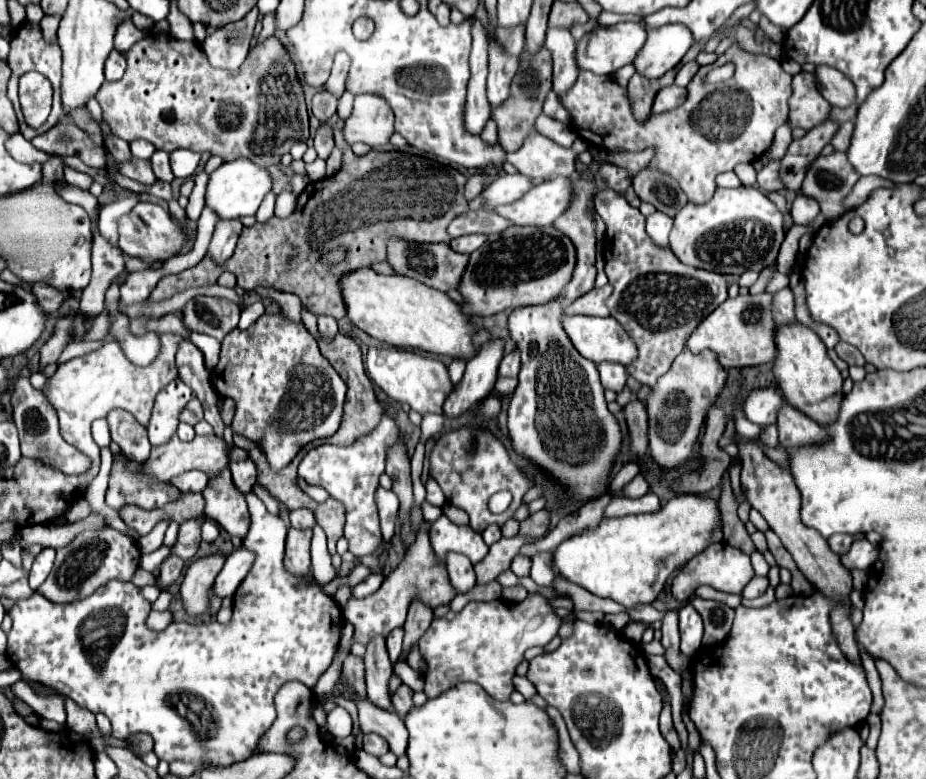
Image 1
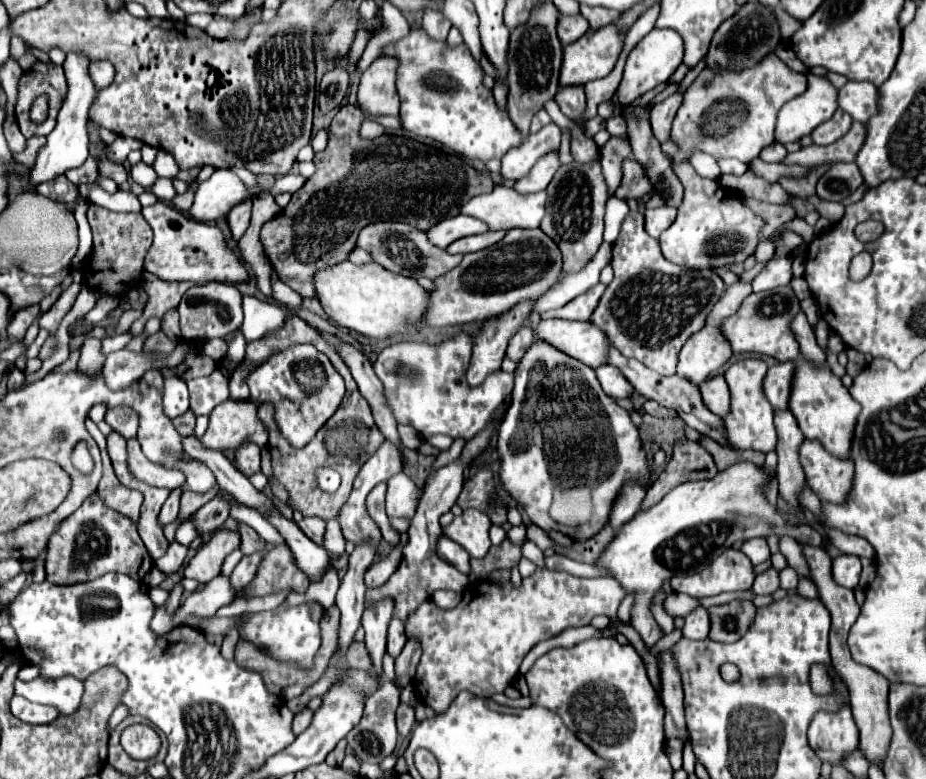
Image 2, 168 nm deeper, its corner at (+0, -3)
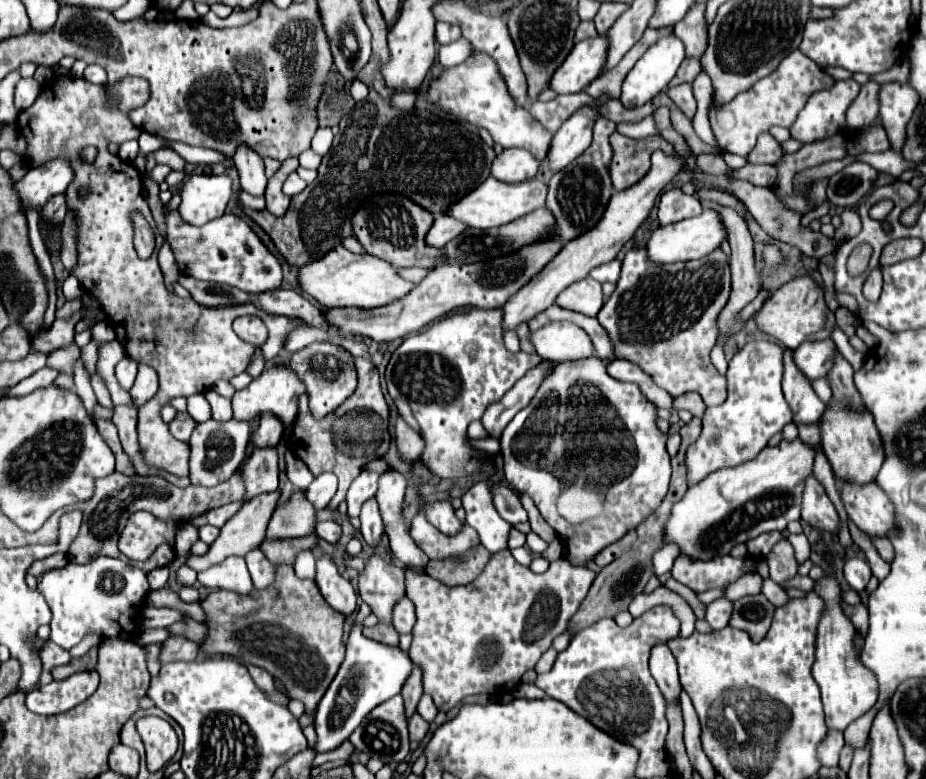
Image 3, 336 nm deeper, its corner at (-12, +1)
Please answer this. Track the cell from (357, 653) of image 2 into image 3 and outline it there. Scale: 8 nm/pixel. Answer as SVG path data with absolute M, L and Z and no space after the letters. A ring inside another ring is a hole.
M377 622L371 628L363 628L363 634L371 640L377 640L377 642L383 642L383 644L389 644L389 646L399 644L399 634L393 630L391 624L385 624L385 622Z

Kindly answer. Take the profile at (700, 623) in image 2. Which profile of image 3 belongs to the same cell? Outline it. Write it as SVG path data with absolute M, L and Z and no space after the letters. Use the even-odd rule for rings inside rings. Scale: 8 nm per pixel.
M719 598L707 606L705 620L711 624L713 630L723 630L731 620L731 612L733 612L733 602L727 598Z

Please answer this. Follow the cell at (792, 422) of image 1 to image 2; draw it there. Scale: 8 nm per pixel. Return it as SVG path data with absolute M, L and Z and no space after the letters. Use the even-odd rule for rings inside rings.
M805 438L799 446L799 460L805 470L807 484L819 498L839 502L851 484L853 466L851 460L833 456L819 440Z

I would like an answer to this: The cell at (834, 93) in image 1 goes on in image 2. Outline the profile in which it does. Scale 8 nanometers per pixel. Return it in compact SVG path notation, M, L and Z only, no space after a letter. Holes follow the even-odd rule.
M849 80L837 92L839 108L845 110L847 114L851 114L851 118L859 120L859 122L867 122L867 118L871 118L871 114L875 114L877 98L879 98L879 92L869 82Z

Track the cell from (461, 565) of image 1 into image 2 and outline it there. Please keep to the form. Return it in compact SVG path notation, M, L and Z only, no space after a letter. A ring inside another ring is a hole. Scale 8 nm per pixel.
M439 538L439 546L437 546L439 558L443 558L447 564L455 566L461 574L469 574L471 566L469 566L469 554L455 542L449 542L449 538Z

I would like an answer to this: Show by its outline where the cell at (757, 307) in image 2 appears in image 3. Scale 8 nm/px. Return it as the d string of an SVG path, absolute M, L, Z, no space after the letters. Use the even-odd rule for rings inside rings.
M795 278L793 282L783 284L775 294L761 306L761 310L755 312L757 326L775 336L785 348L795 350L805 340L823 340L829 338L835 328L835 314L827 308L823 298L823 288L811 278Z

